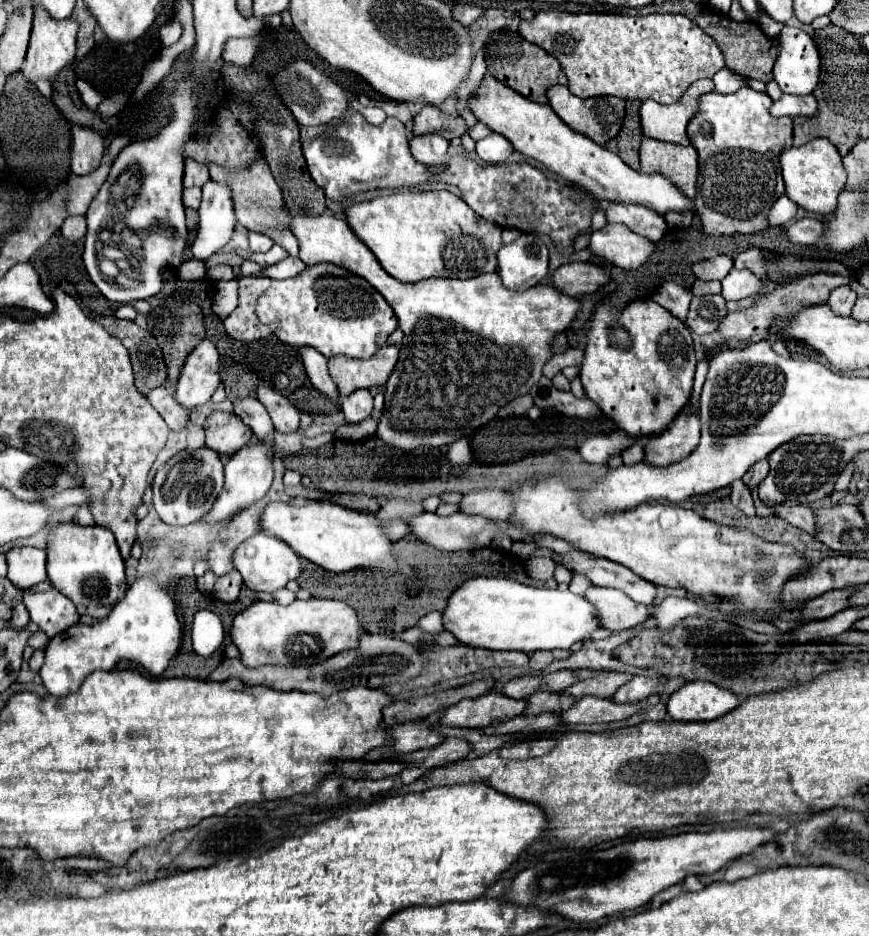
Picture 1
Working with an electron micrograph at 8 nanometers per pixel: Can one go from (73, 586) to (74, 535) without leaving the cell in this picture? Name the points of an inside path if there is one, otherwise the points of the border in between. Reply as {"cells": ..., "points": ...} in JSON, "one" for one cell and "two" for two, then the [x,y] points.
{"cells":"one","points":[[79,566]]}

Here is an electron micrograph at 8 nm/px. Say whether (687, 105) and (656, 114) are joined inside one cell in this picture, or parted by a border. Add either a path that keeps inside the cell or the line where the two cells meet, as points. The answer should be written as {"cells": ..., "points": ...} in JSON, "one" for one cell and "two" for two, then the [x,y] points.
{"cells":"one","points":[[689,110]]}

